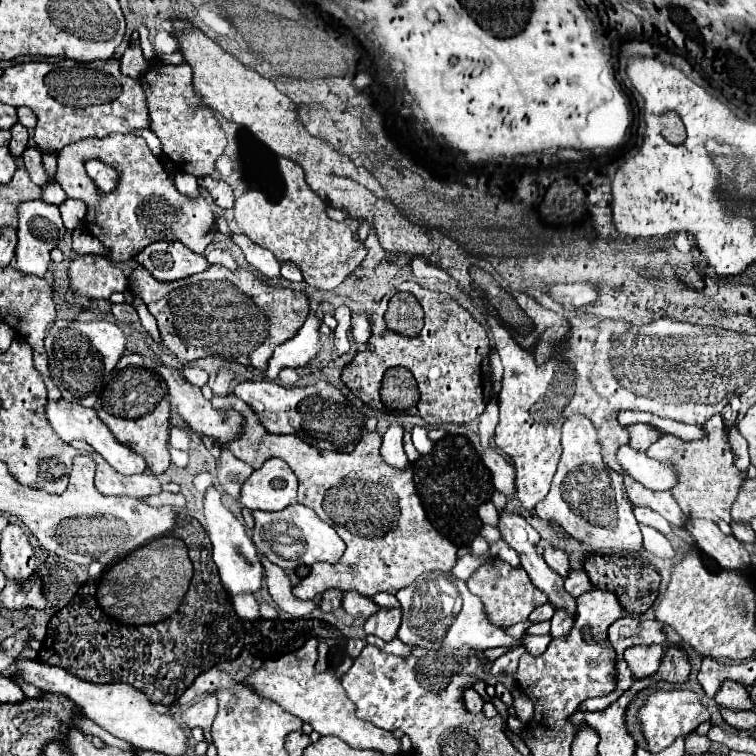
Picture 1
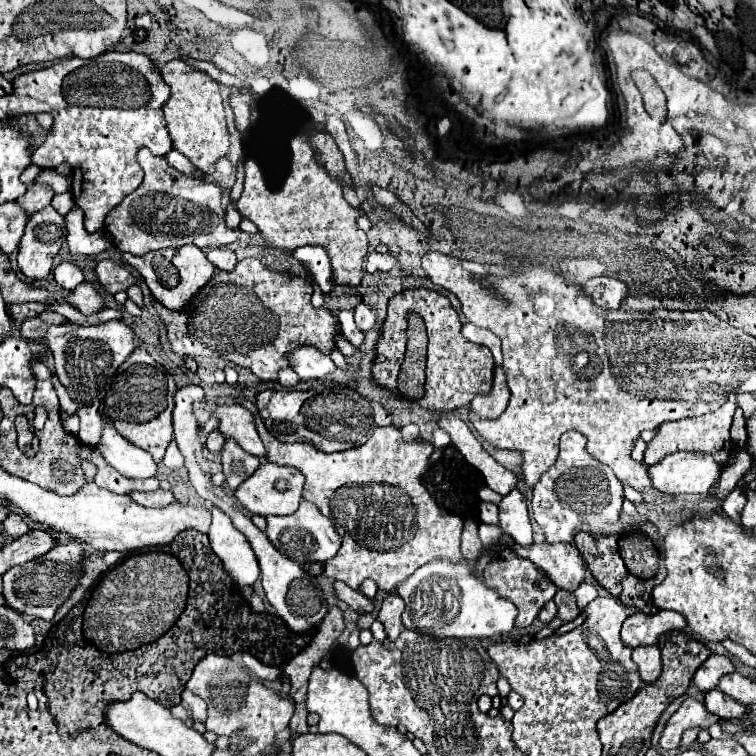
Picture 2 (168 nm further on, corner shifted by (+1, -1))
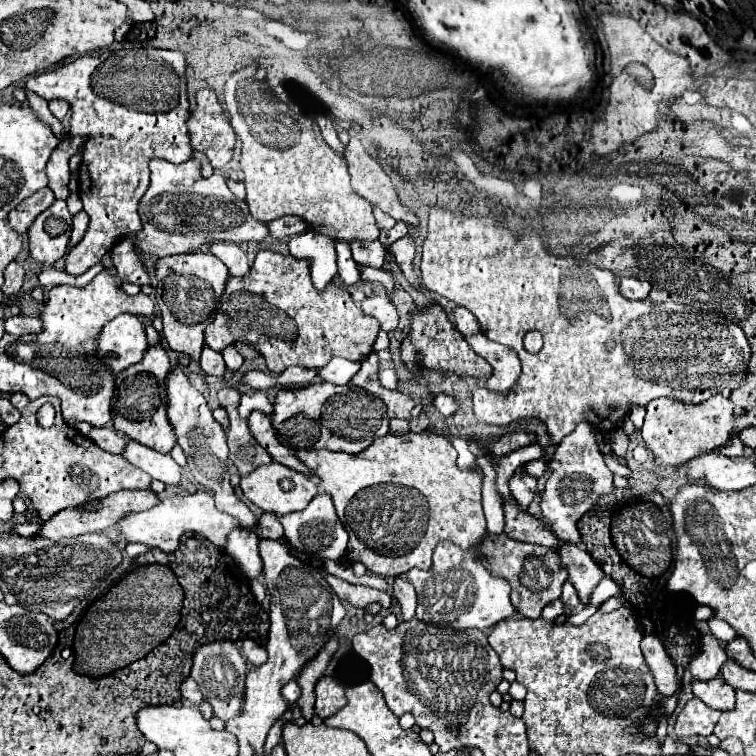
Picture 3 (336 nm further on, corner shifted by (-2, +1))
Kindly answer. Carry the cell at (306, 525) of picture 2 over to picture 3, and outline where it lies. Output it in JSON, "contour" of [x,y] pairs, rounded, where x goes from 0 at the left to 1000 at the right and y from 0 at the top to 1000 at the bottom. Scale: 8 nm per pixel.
{"contour":[[[419,653],[403,675],[377,680],[369,685],[369,690],[377,698],[377,714],[396,730],[419,735],[425,741],[448,741],[459,728],[462,709],[443,680],[443,672],[440,672],[435,653]]]}

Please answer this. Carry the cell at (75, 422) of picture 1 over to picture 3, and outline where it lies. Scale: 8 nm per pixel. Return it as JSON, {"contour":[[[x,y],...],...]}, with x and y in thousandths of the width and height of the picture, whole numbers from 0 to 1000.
{"contour":[[[168,582],[165,595],[160,601],[168,611],[187,619],[189,624],[197,624],[202,635],[213,635],[218,640],[237,640],[239,635],[239,619],[224,601],[213,601],[202,593],[194,593],[189,587],[181,587],[179,582]]]}

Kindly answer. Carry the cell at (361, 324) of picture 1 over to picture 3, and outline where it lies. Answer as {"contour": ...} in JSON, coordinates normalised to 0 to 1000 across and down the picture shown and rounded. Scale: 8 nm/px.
{"contour":[[[509,389],[507,392],[488,392],[488,394],[478,397],[475,405],[478,405],[478,410],[483,415],[488,415],[488,418],[493,418],[493,421],[501,423],[504,437],[509,437],[509,439],[522,437],[525,423],[528,423],[525,421],[525,410],[522,410],[520,399]]]}

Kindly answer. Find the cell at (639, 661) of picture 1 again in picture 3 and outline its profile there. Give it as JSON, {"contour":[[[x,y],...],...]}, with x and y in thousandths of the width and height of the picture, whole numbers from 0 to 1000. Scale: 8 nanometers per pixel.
{"contour":[[[853,841],[848,847],[848,860],[853,868],[853,876],[866,897],[866,907],[869,915],[874,921],[888,921],[896,915],[898,899],[893,892],[893,881],[885,870],[885,865],[880,862],[880,854],[866,844],[866,841]]]}

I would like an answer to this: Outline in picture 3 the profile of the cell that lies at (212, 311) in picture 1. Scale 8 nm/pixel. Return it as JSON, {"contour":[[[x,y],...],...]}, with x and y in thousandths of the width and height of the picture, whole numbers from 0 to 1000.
{"contour":[[[345,331],[324,368],[306,365],[298,376],[298,384],[290,394],[290,415],[287,423],[271,434],[271,455],[287,466],[298,463],[306,455],[324,452],[335,458],[353,479],[356,492],[372,495],[382,484],[401,484],[401,487],[425,487],[440,471],[459,474],[459,476],[483,476],[493,463],[501,426],[491,418],[483,418],[478,407],[467,399],[459,384],[435,376],[427,389],[422,389],[409,365],[409,347],[393,344],[388,339],[374,339],[358,331]]]}

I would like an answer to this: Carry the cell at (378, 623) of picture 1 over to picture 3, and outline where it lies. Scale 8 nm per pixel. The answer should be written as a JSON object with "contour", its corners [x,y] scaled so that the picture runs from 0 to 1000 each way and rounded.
{"contour":[[[522,765],[520,791],[530,802],[530,820],[536,820],[536,823],[544,820],[549,815],[549,804],[552,804],[552,783],[549,783],[549,778],[541,770],[536,770],[530,765]]]}

